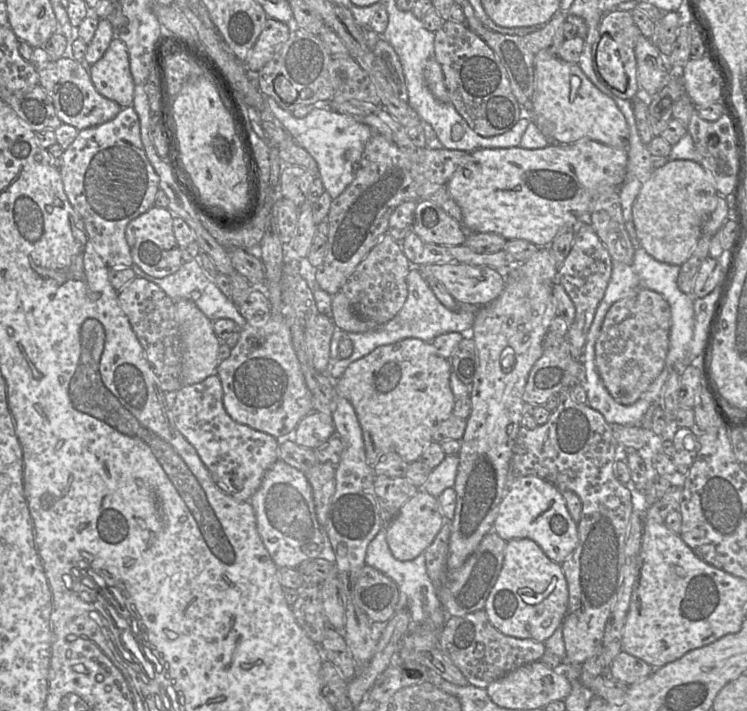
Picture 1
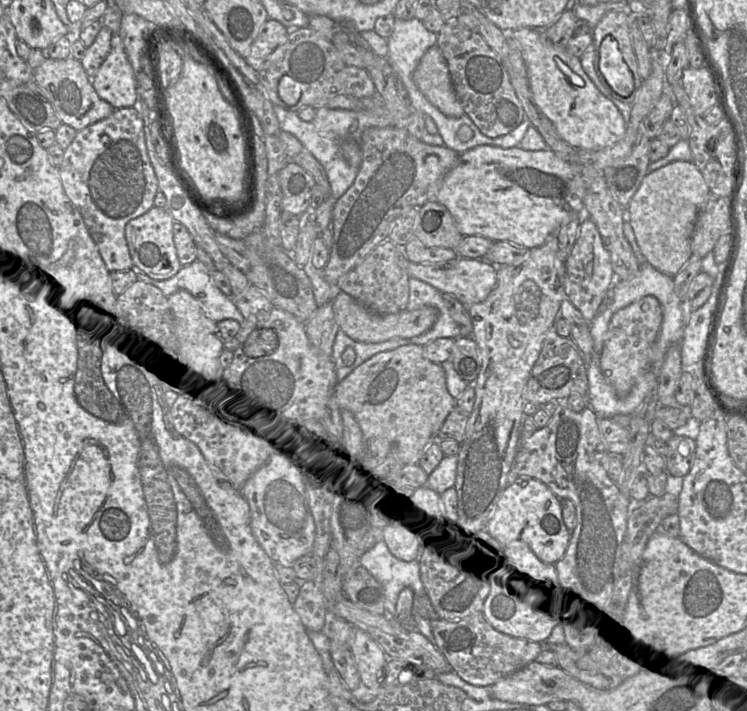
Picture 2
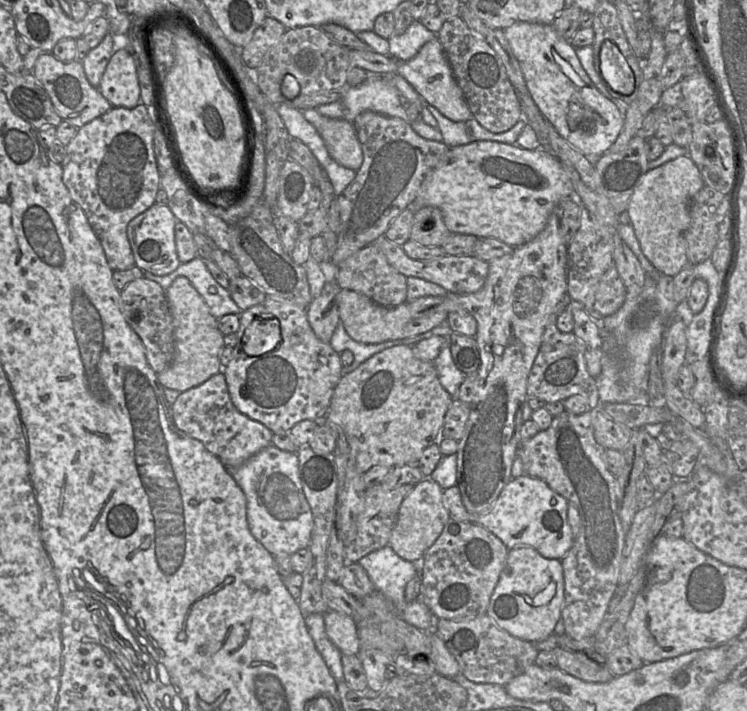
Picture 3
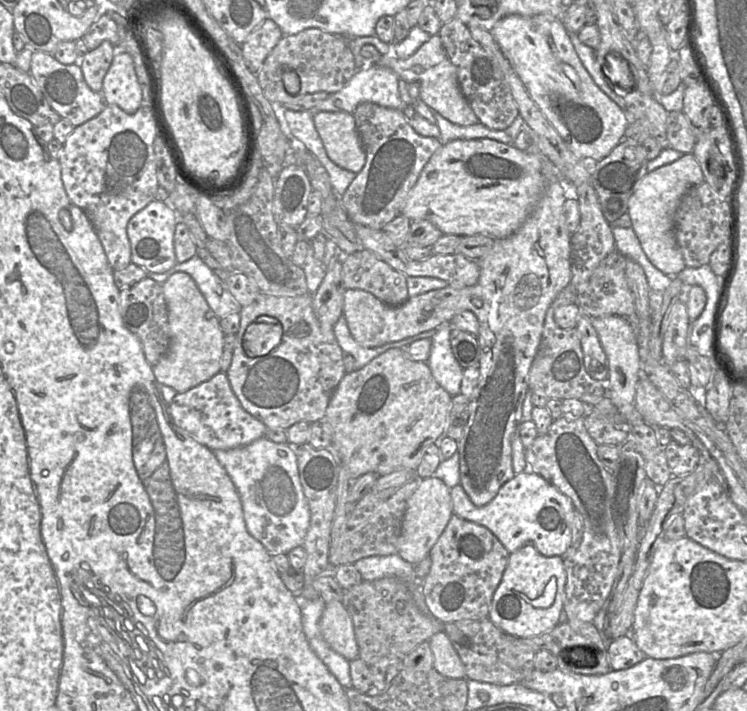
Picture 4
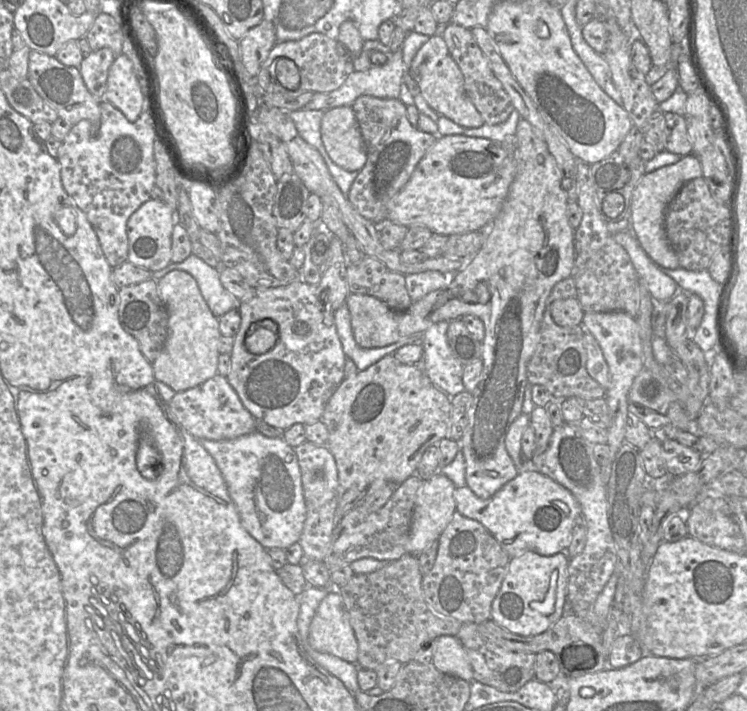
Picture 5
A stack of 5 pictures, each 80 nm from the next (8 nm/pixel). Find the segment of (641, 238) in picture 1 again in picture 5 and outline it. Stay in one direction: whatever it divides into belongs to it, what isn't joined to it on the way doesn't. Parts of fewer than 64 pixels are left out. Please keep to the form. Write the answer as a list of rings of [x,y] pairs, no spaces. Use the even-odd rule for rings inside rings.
[[[685,155],[677,163],[663,166],[657,170],[645,173],[632,193],[631,214],[635,237],[646,254],[653,262],[662,268],[677,269],[680,267],[679,259],[669,243],[665,227],[665,213],[669,203],[690,180],[702,177],[702,166],[697,155]]]

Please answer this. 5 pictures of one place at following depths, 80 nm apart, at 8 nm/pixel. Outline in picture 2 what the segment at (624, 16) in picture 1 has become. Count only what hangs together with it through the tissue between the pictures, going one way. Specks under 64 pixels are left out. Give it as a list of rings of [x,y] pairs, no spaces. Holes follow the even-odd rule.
[[[617,11],[608,12],[599,21],[596,27],[592,30],[592,38],[594,43],[594,49],[597,48],[594,51],[593,65],[599,80],[607,90],[611,91],[613,97],[625,103],[631,104],[639,88],[641,87],[642,79],[639,76],[638,61],[632,46],[632,40],[631,40],[630,30],[628,25],[628,17],[629,17],[629,12],[617,12]],[[606,36],[612,36],[617,41],[619,50],[622,53],[622,57],[632,72],[634,78],[634,89],[629,96],[622,97],[617,93],[615,93],[607,85],[604,77],[600,72],[599,49],[602,40]]]

